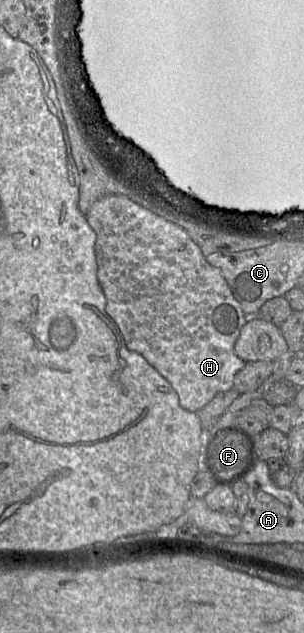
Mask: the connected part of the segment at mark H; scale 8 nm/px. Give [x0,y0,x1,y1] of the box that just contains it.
[86,195,249,412]

